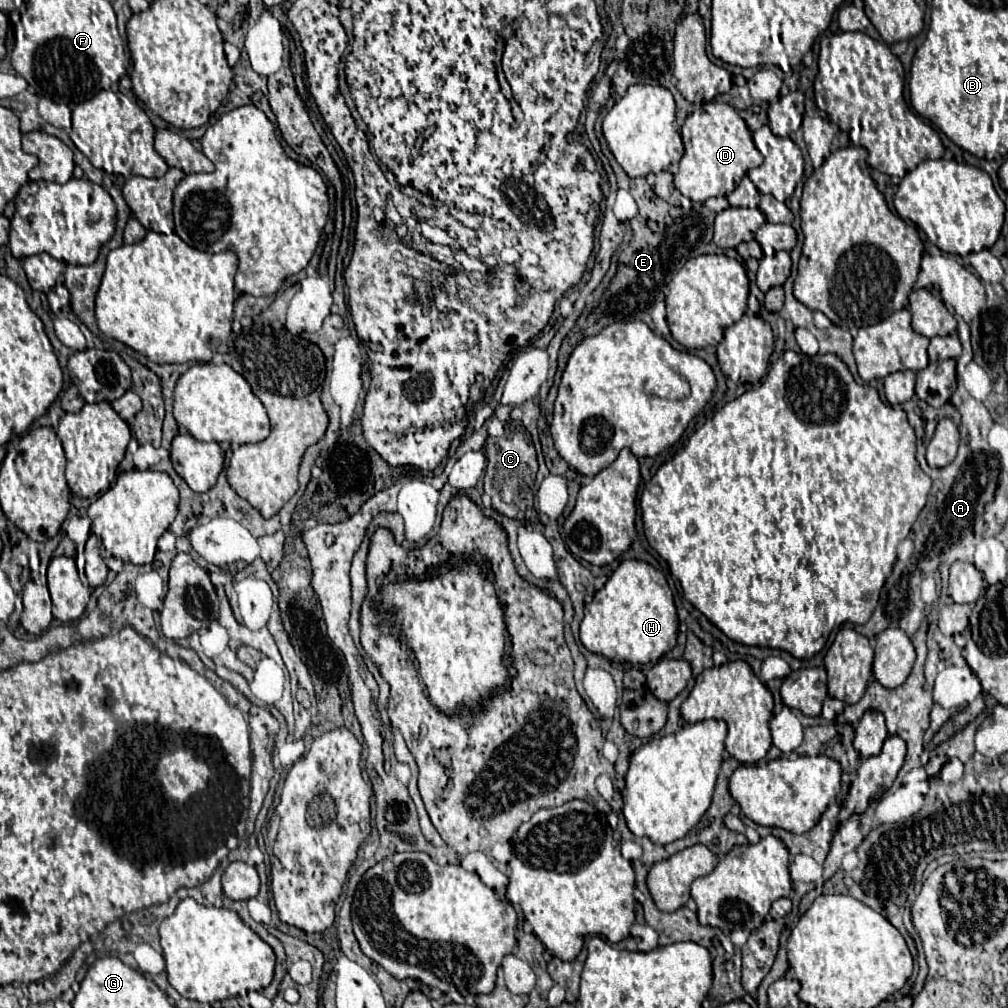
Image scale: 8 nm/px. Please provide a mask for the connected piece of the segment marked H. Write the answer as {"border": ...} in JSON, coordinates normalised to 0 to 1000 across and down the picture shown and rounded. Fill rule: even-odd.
{"border":[[[618,557],[588,596],[580,602],[576,616],[576,638],[604,656],[642,660],[652,658],[672,638],[672,606],[668,588],[656,566],[640,557]]]}

